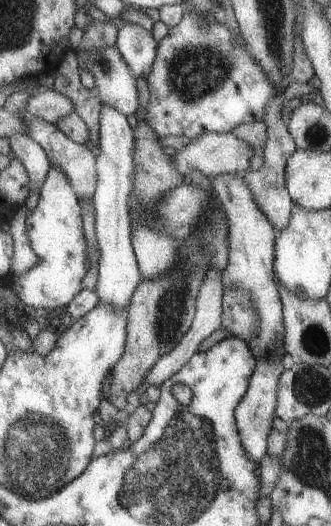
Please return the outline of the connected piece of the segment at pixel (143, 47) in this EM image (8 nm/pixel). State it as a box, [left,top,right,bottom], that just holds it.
[116,23,157,77]

